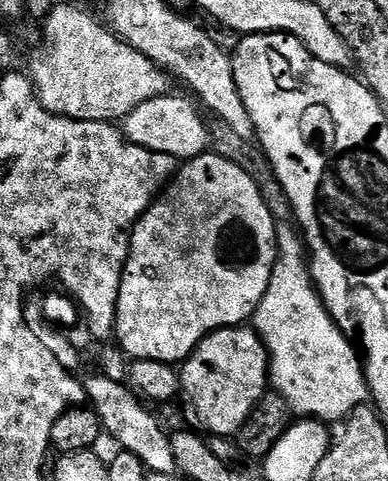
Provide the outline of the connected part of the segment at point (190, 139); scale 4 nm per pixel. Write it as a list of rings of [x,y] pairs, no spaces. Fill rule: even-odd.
[[[174,94],[157,95],[152,101],[144,101],[144,105],[136,105],[136,109],[121,120],[120,130],[129,143],[149,151],[170,155],[176,161],[197,159],[199,155],[207,154],[211,146],[208,123],[202,120],[203,112],[193,98]]]

